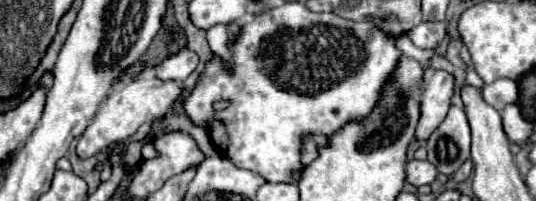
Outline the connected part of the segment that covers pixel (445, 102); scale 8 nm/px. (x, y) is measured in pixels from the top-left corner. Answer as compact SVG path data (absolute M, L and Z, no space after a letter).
M435 70L431 76L427 76L421 100L421 118L415 134L419 140L429 138L433 130L437 130L437 126L445 120L453 92L455 92L455 78L447 70Z

